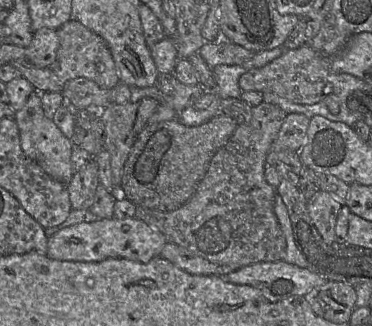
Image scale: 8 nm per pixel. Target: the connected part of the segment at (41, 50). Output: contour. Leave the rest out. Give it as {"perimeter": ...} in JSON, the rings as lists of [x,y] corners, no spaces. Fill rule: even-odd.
{"perimeter":[[[41,28],[34,32],[33,40],[27,47],[27,59],[39,68],[49,68],[60,47],[57,30]]]}

